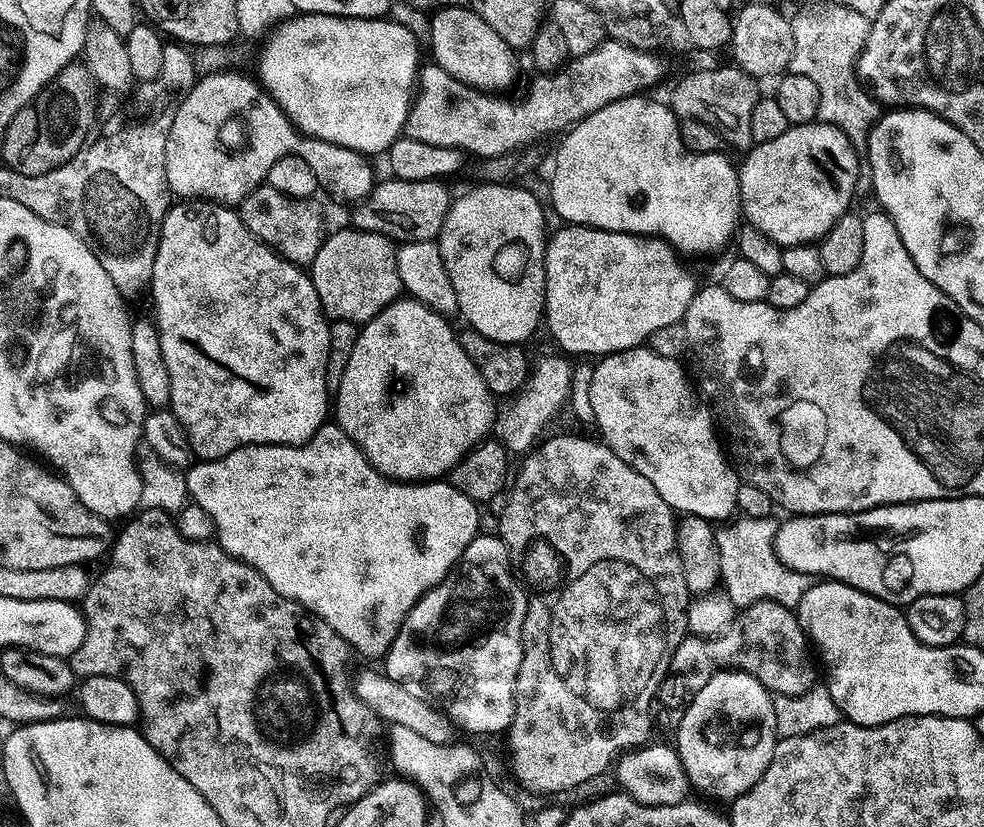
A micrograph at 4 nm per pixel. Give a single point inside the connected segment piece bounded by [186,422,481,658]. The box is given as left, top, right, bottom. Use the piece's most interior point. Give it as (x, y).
(358, 550)

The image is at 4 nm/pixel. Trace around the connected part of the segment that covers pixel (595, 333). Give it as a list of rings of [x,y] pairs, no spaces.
[[[568,224],[561,226],[547,237],[544,250],[544,320],[548,332],[552,335],[552,340],[557,344],[559,351],[564,354],[573,352],[576,358],[599,358],[608,356],[612,352],[621,352],[627,348],[641,347],[654,330],[659,330],[662,326],[679,324],[686,314],[686,306],[690,306],[692,296],[695,294],[698,281],[680,265],[681,257],[675,248],[667,240],[653,238],[650,236],[637,236],[630,232],[611,232],[601,228],[587,228],[584,224]]]

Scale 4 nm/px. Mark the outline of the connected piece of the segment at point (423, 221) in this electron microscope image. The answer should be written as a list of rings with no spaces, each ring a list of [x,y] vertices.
[[[387,178],[375,185],[366,199],[351,209],[351,227],[359,232],[382,234],[387,240],[409,244],[436,240],[446,222],[448,207],[453,197],[443,188],[440,180],[398,180]]]

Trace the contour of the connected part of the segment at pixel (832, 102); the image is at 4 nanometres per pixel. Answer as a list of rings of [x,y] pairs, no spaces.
[[[833,6],[821,12],[804,12],[791,17],[794,30],[794,54],[788,72],[806,74],[818,85],[818,117],[825,124],[842,129],[857,150],[867,149],[868,135],[882,108],[856,75],[856,59],[872,29],[872,20],[850,10]]]

